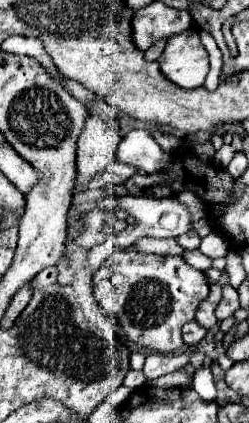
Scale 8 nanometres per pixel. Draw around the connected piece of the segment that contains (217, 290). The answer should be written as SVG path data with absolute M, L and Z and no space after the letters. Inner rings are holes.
M223 272L223 276L221 276L215 284L211 284L209 296L199 304L199 308L197 308L197 312L195 312L195 320L197 320L203 328L213 328L213 326L217 324L215 308L217 308L217 304L219 304L219 300L221 300L221 288L223 288L225 284L229 284L227 272Z

